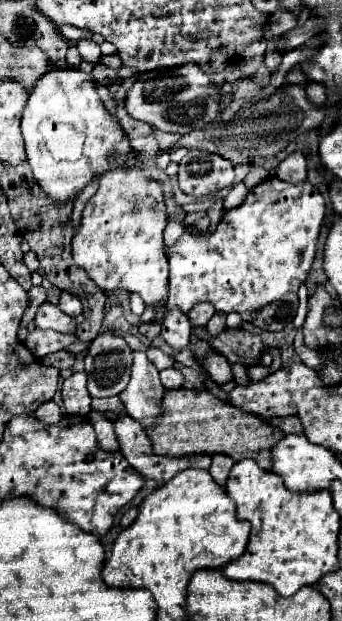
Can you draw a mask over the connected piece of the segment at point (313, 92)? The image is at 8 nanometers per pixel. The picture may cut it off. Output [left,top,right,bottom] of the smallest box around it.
[306,82,326,106]

